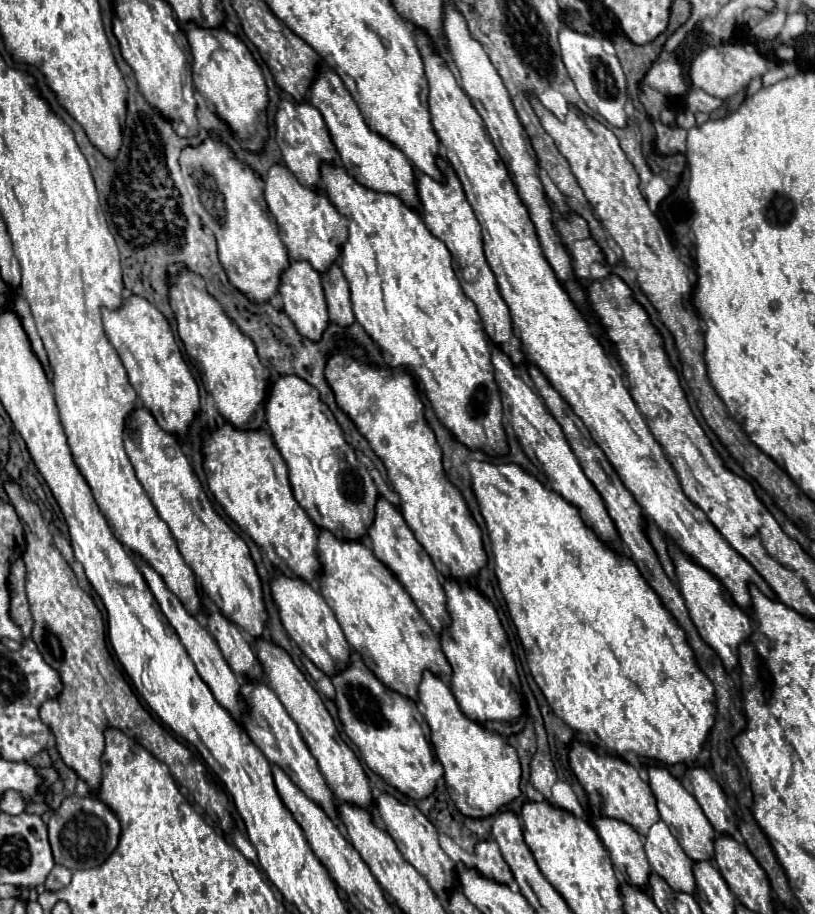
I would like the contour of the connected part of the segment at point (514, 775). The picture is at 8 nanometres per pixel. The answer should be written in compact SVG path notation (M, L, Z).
M425 670L419 682L419 702L425 706L425 720L431 728L431 744L443 764L447 790L461 814L471 818L491 816L519 796L521 766L515 748L501 734L467 718L455 702L449 686L431 670Z

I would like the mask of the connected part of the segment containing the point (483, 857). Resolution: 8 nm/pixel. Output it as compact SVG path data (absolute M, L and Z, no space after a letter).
M481 840L475 846L475 858L477 858L477 870L501 884L510 884L509 887L513 892L519 892L519 886L513 882L513 874L507 866L507 862L501 856L501 850L495 840Z

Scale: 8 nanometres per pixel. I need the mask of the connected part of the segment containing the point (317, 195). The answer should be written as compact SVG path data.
M275 164L265 176L263 192L267 208L277 220L279 236L293 260L307 260L317 272L327 270L329 264L339 260L339 246L347 238L347 218L337 212L323 190L299 184L287 166Z

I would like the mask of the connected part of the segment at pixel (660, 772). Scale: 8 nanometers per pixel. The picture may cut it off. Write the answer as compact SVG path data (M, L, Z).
M645 766L645 768L647 768L647 774L649 774L651 792L657 800L659 816L669 826L671 834L675 834L675 838L683 846L685 854L695 862L713 858L713 838L715 838L713 826L705 818L701 806L695 802L695 796L681 784L681 780L671 776L667 768L663 768L663 766Z

